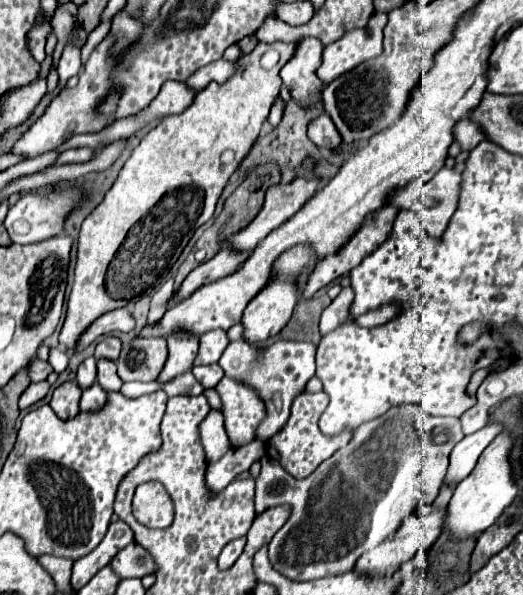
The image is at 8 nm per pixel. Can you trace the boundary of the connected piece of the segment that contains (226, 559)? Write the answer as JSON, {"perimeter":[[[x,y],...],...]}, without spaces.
{"perimeter":[[[236,538],[236,540],[232,540],[230,544],[226,544],[224,550],[222,550],[222,554],[218,557],[219,569],[228,570],[228,568],[238,560],[238,556],[242,554],[244,544],[246,544],[246,538]]]}

